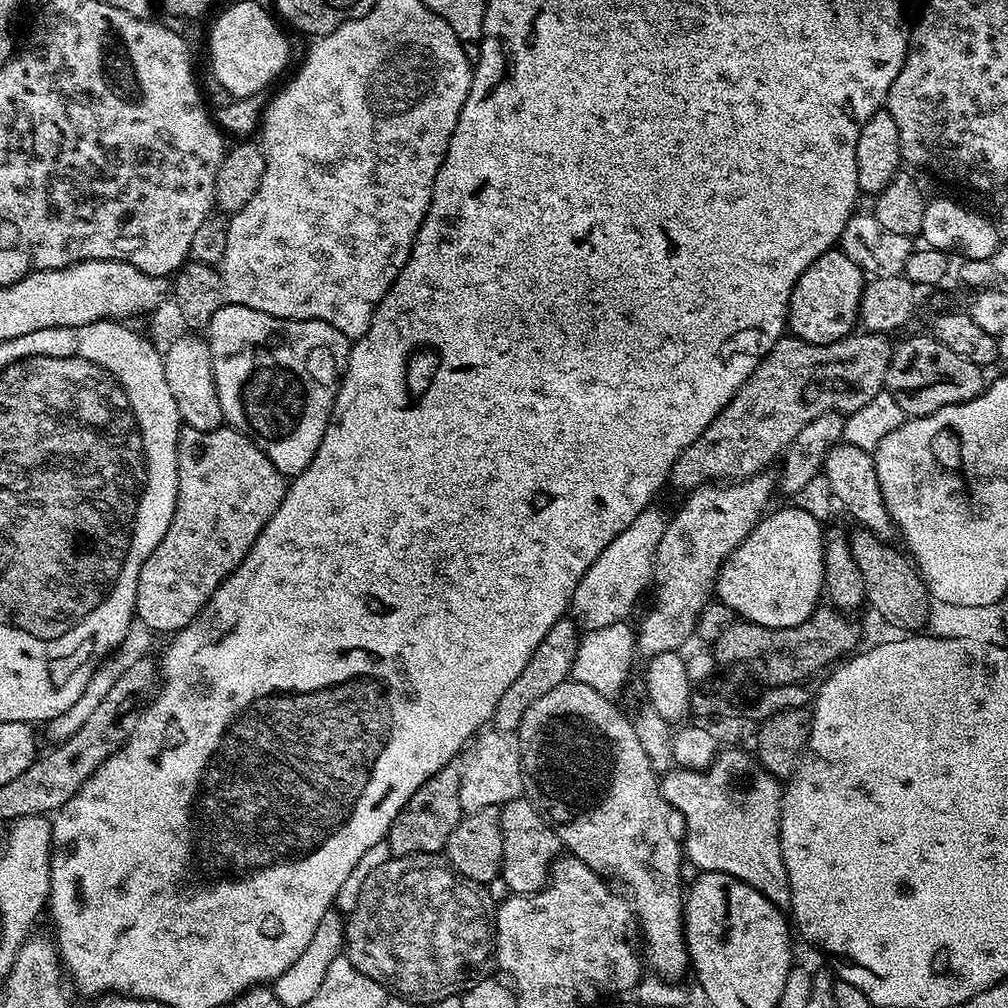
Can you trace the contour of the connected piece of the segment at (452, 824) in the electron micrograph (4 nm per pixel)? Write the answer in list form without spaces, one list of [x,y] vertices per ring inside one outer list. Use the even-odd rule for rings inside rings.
[[[453,762],[438,770],[438,774],[430,777],[406,802],[406,806],[394,818],[386,841],[393,856],[413,856],[423,852],[437,854],[445,851],[450,834],[459,826],[462,813],[460,811],[460,787],[462,774],[460,764]]]

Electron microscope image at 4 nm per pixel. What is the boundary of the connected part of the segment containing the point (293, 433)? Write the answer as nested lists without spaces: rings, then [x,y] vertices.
[[[225,303],[206,329],[212,355],[213,380],[227,427],[237,428],[257,444],[286,478],[304,472],[322,446],[322,434],[330,422],[334,402],[352,352],[349,337],[321,320],[287,320],[250,310],[250,306]]]

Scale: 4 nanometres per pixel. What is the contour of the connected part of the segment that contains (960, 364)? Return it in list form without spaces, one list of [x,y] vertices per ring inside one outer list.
[[[912,336],[893,347],[886,388],[896,404],[902,406],[905,417],[929,416],[940,408],[979,396],[986,387],[984,372],[985,369],[970,362],[970,358],[962,358],[962,354],[954,354],[950,346],[942,346],[935,336]]]

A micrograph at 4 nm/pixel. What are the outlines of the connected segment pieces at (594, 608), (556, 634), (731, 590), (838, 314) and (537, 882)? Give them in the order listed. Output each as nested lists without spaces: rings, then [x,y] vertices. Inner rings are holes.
[[[644,509],[622,534],[606,546],[579,580],[572,595],[570,610],[585,631],[625,621],[647,584],[649,587],[655,569],[658,542],[668,521],[666,516],[654,509]]]
[[[565,618],[554,625],[546,634],[546,638],[542,638],[530,662],[526,662],[526,670],[522,670],[522,674],[518,674],[518,678],[514,678],[514,682],[506,689],[506,694],[498,698],[498,706],[491,718],[495,731],[516,732],[522,718],[526,718],[526,710],[530,710],[532,703],[545,694],[550,694],[554,686],[565,683],[571,677],[572,664],[580,648],[582,637],[579,631],[576,633],[576,630],[578,631],[577,625],[571,619]]]
[[[793,506],[793,508],[780,508],[777,512],[769,511],[767,515],[761,519],[756,525],[756,529],[752,531],[746,539],[744,539],[734,551],[728,555],[728,559],[720,567],[720,577],[716,579],[715,595],[718,600],[730,607],[735,612],[737,617],[748,620],[751,624],[760,624],[763,628],[793,628],[807,620],[811,616],[812,611],[821,603],[822,593],[824,592],[824,542],[826,532],[821,521],[811,516],[804,508]]]
[[[839,247],[824,252],[800,275],[788,303],[787,327],[806,344],[829,344],[843,340],[857,327],[860,299],[864,297],[866,273]]]
[[[521,798],[511,800],[500,808],[502,826],[502,881],[512,894],[538,892],[549,883],[552,866],[562,852],[556,832],[540,817],[531,800]]]

